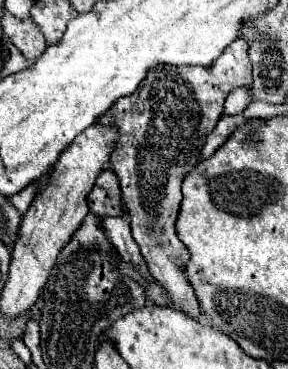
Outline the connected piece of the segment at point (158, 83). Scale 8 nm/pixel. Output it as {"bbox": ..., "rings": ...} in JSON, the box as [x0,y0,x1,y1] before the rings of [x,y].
{"bbox":[96,37,252,321],"rings":[[[238,37],[236,41],[232,41],[232,45],[228,45],[228,49],[224,49],[224,53],[210,67],[156,65],[154,69],[148,71],[148,77],[140,83],[136,93],[116,101],[116,105],[112,105],[112,109],[108,109],[108,113],[100,115],[96,121],[98,125],[116,127],[116,131],[118,131],[116,145],[112,147],[110,165],[112,165],[114,173],[118,175],[120,189],[122,189],[122,201],[130,215],[132,237],[138,243],[140,253],[150,267],[150,275],[168,293],[168,297],[170,297],[168,307],[176,307],[178,311],[190,315],[196,321],[200,319],[200,307],[198,307],[194,289],[190,287],[186,275],[182,273],[182,265],[188,259],[188,249],[184,245],[180,245],[180,239],[176,237],[176,229],[174,229],[176,213],[178,213],[178,207],[182,201],[180,185],[182,185],[182,179],[196,165],[196,157],[198,157],[206,137],[216,127],[216,123],[224,111],[226,95],[234,87],[242,87],[242,85],[250,85],[250,83],[252,83],[252,63],[248,59],[248,43],[242,37]]]}

